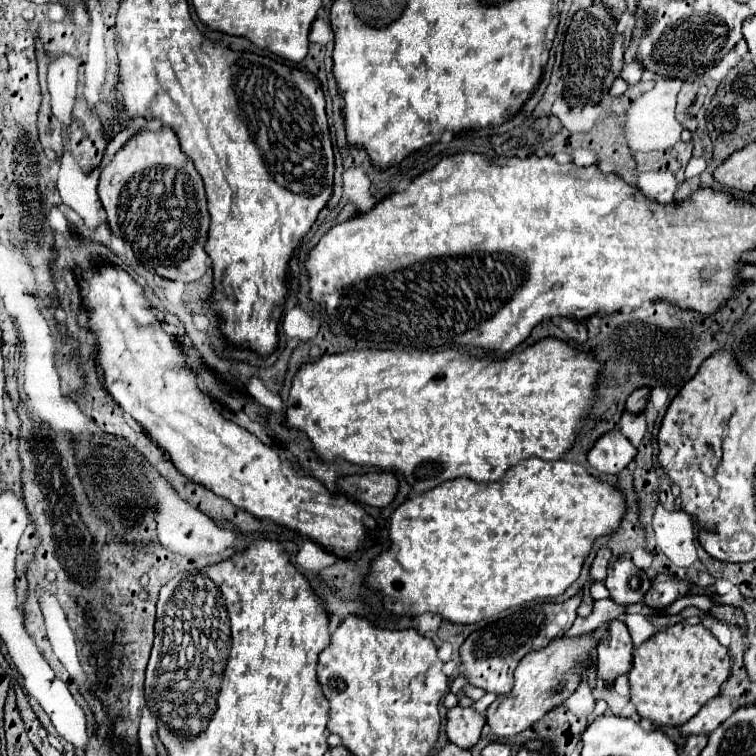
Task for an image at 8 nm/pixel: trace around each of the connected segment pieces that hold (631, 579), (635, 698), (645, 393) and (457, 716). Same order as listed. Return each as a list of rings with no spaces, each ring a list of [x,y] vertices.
[[[619,557],[607,569],[605,587],[609,589],[609,597],[617,605],[627,607],[627,605],[643,601],[645,593],[651,587],[651,579],[647,577],[647,573],[643,569],[635,567],[631,559]]]
[[[677,623],[647,639],[635,649],[633,669],[629,671],[631,703],[639,717],[659,727],[679,727],[699,713],[713,699],[729,677],[727,647],[723,647],[703,625]]]
[[[639,387],[631,393],[631,397],[627,399],[627,411],[629,413],[641,413],[647,405],[647,399],[649,399],[649,387]]]
[[[457,705],[447,711],[447,725],[445,725],[447,739],[461,749],[471,749],[481,737],[483,723],[485,719],[477,711],[473,711],[471,707],[461,709]]]

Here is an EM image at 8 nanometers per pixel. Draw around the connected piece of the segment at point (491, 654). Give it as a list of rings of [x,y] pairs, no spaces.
[[[581,593],[565,603],[545,603],[543,605],[541,601],[533,601],[473,631],[459,649],[459,657],[463,663],[463,677],[471,685],[481,687],[485,691],[493,691],[497,695],[509,693],[513,689],[513,671],[517,663],[527,653],[535,649],[543,649],[553,639],[563,637],[577,617],[579,603],[581,603]]]

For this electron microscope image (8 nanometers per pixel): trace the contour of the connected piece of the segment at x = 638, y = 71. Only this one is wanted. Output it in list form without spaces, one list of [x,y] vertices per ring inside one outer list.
[[[633,59],[629,65],[625,65],[625,67],[623,67],[623,71],[621,71],[621,77],[623,77],[629,85],[639,83],[641,75],[643,75],[643,67],[641,67],[641,65],[639,65],[639,61],[635,61],[635,59]]]

